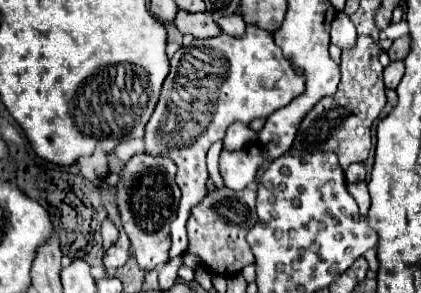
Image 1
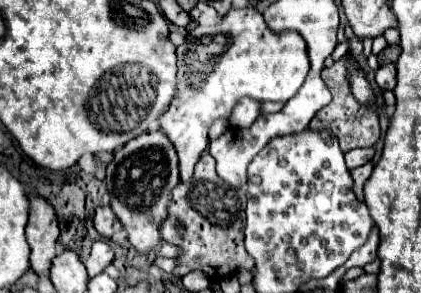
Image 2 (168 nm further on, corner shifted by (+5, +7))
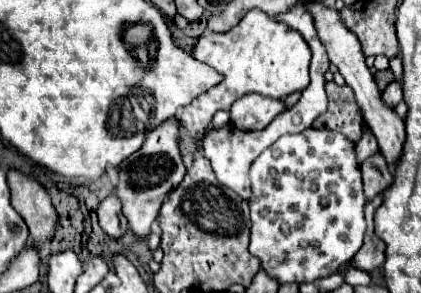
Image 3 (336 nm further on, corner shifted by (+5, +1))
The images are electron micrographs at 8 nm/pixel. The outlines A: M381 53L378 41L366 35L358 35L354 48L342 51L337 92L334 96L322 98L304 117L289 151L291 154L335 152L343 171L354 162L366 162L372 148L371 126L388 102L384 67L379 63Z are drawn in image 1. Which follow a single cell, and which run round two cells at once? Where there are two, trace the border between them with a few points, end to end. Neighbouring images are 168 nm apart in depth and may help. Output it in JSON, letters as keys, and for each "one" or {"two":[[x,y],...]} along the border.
{"A":"one"}

